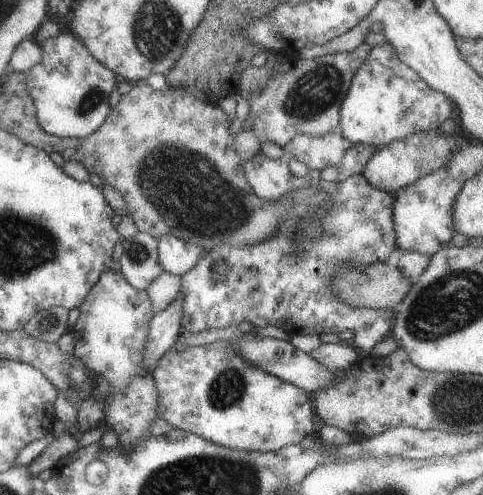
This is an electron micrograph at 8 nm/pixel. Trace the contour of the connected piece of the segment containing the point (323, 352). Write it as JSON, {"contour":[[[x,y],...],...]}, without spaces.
{"contour":[[[348,341],[322,343],[310,352],[310,356],[322,366],[336,372],[343,372],[359,361],[359,351]]]}

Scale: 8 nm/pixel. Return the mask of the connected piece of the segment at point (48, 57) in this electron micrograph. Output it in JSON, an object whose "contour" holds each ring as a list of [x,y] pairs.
{"contour":[[[60,31],[41,42],[42,56],[26,72],[26,86],[34,101],[34,113],[45,133],[63,138],[84,138],[107,119],[111,105],[109,96],[120,83],[115,72],[101,65],[70,32]]]}

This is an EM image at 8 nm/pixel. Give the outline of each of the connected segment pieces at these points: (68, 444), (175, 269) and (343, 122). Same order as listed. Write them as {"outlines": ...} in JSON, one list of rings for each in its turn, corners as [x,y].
{"outlines":[[[[57,418],[51,426],[51,432],[55,437],[45,446],[45,449],[27,466],[29,473],[37,478],[47,468],[54,468],[55,464],[64,456],[78,450],[76,437],[67,433],[65,425]]],[[[171,234],[158,239],[158,258],[164,271],[173,275],[186,274],[199,260],[204,250]]],[[[386,41],[371,47],[362,66],[354,73],[339,111],[338,130],[344,138],[353,144],[379,148],[412,133],[438,130],[452,114],[452,102],[445,94],[430,88],[416,71],[406,66]]]]}

